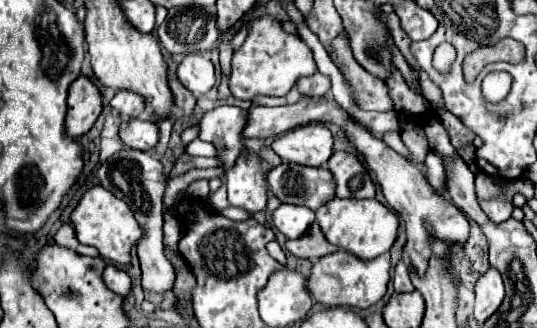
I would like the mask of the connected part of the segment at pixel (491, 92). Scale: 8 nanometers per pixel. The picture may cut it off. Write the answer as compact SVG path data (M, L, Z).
M494 71L494 73L486 75L486 79L482 83L482 93L490 103L498 103L508 95L510 83L512 83L512 77L508 73Z

